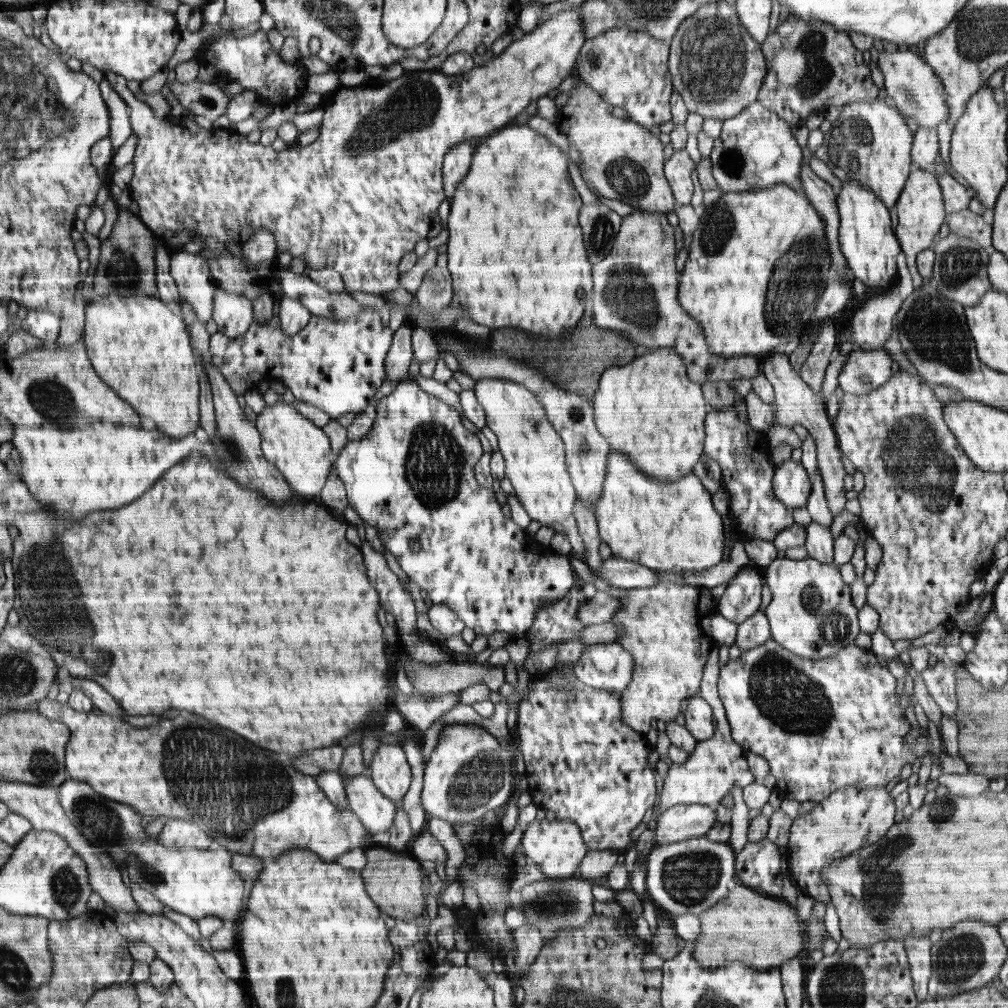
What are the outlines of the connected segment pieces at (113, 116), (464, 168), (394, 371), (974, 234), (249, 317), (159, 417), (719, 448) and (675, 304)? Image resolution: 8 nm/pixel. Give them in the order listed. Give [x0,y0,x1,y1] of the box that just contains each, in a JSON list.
[[99,79,133,150],[443,141,472,198],[386,325,413,383],[945,209,993,248],[212,288,254,337],[83,294,200,439],[703,407,793,542],[592,211,761,383]]

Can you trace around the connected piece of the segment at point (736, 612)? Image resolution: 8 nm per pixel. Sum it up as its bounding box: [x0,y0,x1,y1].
[719,566,764,624]

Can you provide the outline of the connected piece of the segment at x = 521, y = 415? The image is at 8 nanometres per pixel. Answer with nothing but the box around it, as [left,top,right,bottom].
[474,379,585,561]

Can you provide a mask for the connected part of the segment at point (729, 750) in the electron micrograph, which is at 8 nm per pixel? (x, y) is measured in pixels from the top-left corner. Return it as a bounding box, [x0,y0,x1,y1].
[660,642,755,812]

